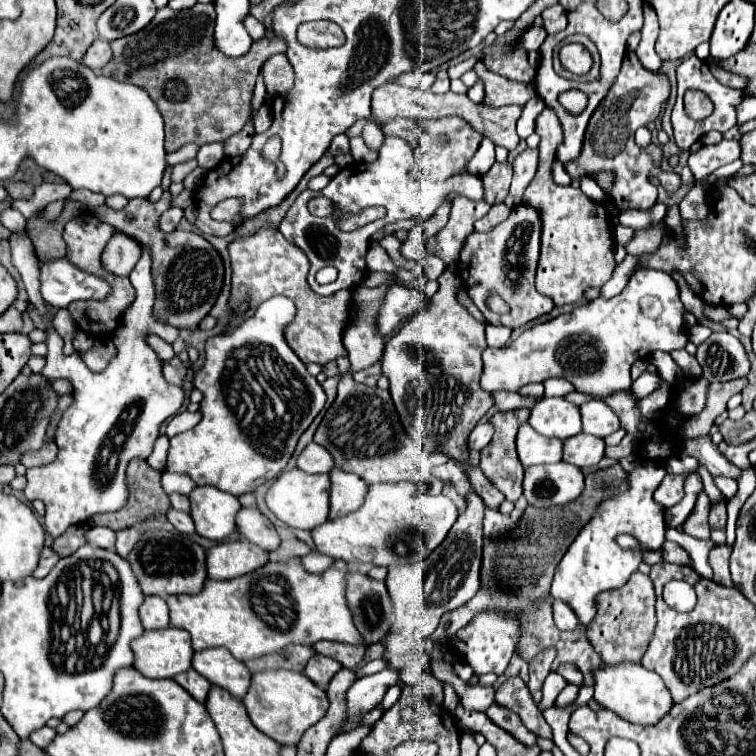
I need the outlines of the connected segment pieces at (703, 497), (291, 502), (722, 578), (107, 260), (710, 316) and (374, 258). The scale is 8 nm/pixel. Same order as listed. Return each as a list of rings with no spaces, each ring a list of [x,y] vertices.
[[[701,492],[697,496],[695,508],[691,510],[689,518],[683,522],[683,532],[693,536],[693,538],[701,538],[707,540],[709,538],[709,524],[707,524],[707,514],[709,514],[709,496],[705,492]]]
[[[299,468],[285,470],[277,480],[271,484],[271,488],[265,494],[267,508],[289,528],[301,528],[301,530],[313,530],[315,526],[323,524],[329,514],[329,476],[327,474],[305,474]]]
[[[727,544],[713,548],[711,554],[709,554],[709,564],[713,569],[713,580],[721,586],[727,586],[727,588],[733,586],[731,576],[729,576],[729,556],[731,556],[731,548]]]
[[[115,232],[103,252],[103,266],[111,274],[127,276],[127,274],[131,274],[131,270],[135,268],[139,258],[141,258],[139,242],[123,232]]]
[[[705,305],[704,317],[707,320],[719,323],[729,318],[729,312],[723,308],[723,306],[709,306]]]
[[[371,246],[367,252],[367,268],[369,270],[383,270],[383,272],[395,272],[395,266],[391,264],[391,258],[381,246]]]

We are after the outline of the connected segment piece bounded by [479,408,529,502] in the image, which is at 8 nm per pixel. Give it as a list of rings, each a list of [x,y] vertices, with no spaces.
[[[527,408],[497,412],[491,418],[491,424],[495,426],[495,436],[481,450],[481,462],[479,462],[485,476],[489,476],[489,480],[505,494],[505,498],[509,502],[515,502],[523,494],[523,488],[521,488],[521,484],[523,484],[523,466],[521,466],[521,462],[517,458],[517,452],[515,452],[515,436],[517,436],[517,428],[521,426],[521,420],[523,420],[523,424],[529,420],[529,410]]]

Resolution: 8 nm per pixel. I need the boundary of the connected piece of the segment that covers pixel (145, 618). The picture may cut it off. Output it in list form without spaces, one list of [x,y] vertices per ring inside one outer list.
[[[145,596],[141,608],[139,608],[139,618],[145,630],[155,630],[155,628],[165,628],[169,626],[169,608],[163,598],[159,596]]]

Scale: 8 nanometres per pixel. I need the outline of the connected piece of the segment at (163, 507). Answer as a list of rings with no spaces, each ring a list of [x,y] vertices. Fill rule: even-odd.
[[[133,460],[127,468],[127,488],[129,488],[129,500],[125,508],[113,512],[113,514],[97,514],[91,516],[91,524],[109,526],[111,530],[129,528],[137,522],[147,520],[155,514],[165,514],[171,504],[169,496],[161,488],[161,472],[153,470],[147,460]]]

